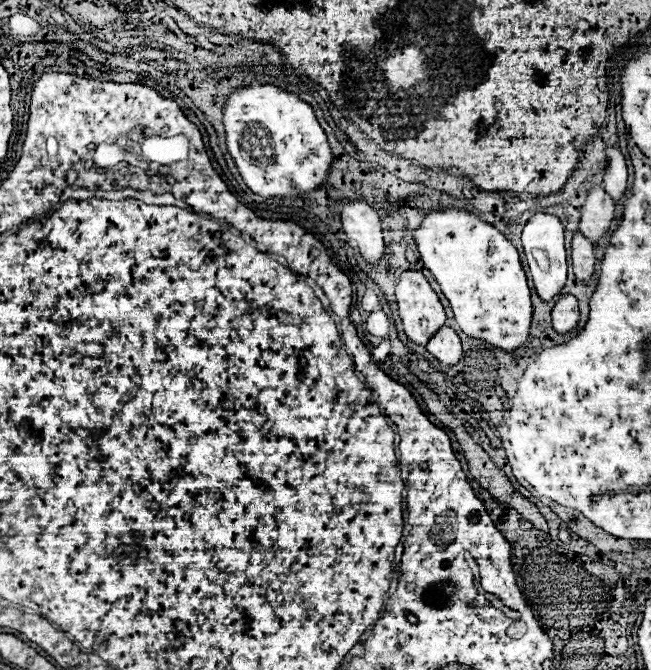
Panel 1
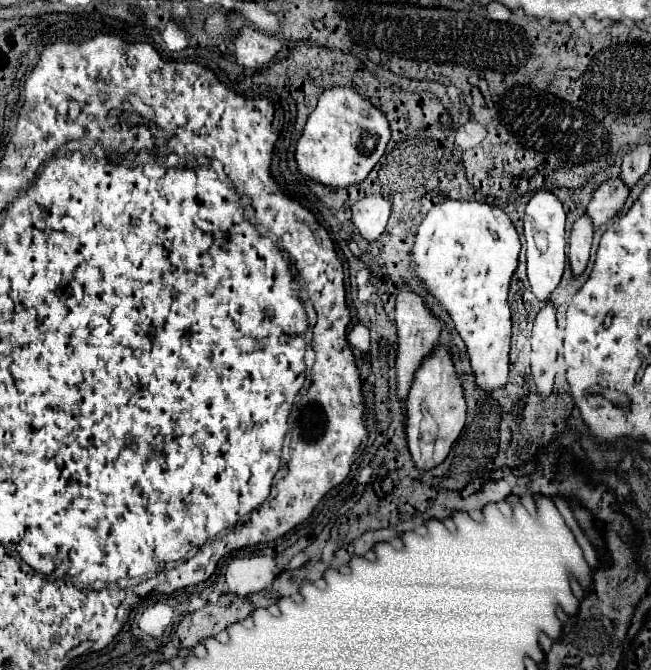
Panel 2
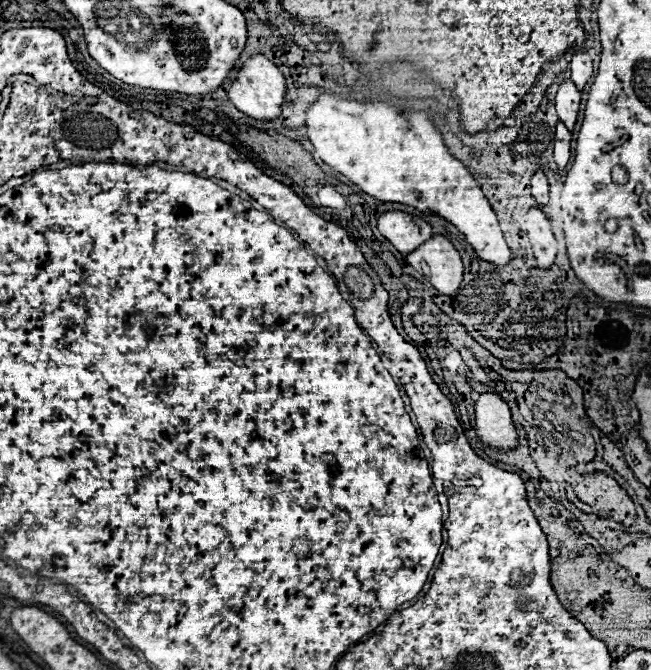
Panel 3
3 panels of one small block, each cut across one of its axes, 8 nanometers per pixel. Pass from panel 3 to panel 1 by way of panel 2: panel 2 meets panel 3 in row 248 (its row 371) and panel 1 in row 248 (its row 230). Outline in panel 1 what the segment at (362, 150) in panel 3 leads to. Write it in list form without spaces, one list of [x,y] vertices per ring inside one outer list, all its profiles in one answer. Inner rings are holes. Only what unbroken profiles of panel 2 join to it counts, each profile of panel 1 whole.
[[[438,208],[424,216],[420,226],[414,230],[414,240],[416,240],[424,266],[438,280],[444,296],[450,300],[456,322],[468,336],[486,340],[492,346],[500,350],[508,350],[508,352],[520,348],[528,340],[532,304],[530,304],[530,290],[526,284],[526,274],[520,264],[516,246],[498,228],[494,228],[482,218],[466,210],[460,210],[460,208]]]

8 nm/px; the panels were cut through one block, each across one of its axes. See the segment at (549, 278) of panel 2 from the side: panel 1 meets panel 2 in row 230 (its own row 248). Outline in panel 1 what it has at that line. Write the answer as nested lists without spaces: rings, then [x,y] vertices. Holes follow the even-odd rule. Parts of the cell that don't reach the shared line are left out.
[[[542,212],[532,214],[532,218],[528,220],[528,224],[524,226],[524,232],[522,232],[522,246],[524,246],[526,258],[528,258],[528,266],[530,266],[530,274],[534,278],[536,292],[546,302],[552,300],[554,296],[558,296],[566,282],[566,250],[564,250],[562,232],[564,232],[562,222],[556,216],[542,214]]]

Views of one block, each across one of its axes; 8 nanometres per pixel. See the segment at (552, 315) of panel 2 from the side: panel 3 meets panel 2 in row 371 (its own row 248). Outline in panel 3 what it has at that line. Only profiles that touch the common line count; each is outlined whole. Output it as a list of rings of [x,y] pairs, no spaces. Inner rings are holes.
[[[532,208],[526,215],[526,228],[534,258],[538,262],[538,268],[546,270],[556,260],[556,242],[554,242],[552,227],[558,226],[558,218],[552,216],[552,224],[550,224],[550,220],[538,208]]]

